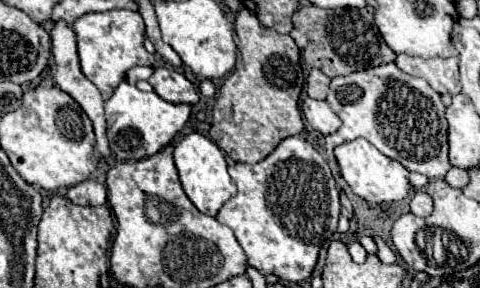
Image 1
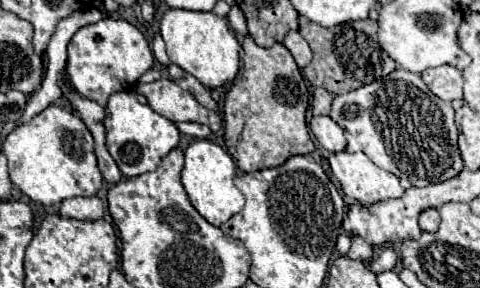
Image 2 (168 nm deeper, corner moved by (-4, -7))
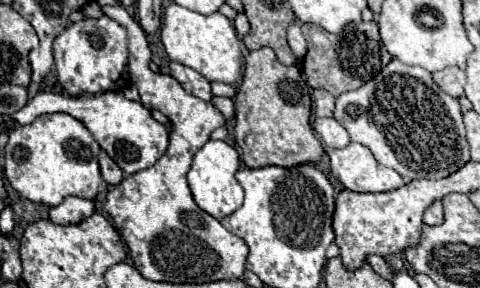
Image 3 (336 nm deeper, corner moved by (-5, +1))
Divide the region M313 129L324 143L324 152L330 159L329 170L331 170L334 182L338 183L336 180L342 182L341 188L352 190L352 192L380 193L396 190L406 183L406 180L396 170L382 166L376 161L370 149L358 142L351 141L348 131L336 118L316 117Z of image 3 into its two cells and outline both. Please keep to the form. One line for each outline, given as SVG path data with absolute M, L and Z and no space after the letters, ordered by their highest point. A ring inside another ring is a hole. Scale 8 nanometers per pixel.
M334 117L314 118L313 129L324 143L324 148L341 149L350 144L348 131Z
M350 141L341 149L324 148L329 157L329 170L334 182L342 182L341 188L360 193L380 193L401 188L406 180L396 170L382 166L371 150Z

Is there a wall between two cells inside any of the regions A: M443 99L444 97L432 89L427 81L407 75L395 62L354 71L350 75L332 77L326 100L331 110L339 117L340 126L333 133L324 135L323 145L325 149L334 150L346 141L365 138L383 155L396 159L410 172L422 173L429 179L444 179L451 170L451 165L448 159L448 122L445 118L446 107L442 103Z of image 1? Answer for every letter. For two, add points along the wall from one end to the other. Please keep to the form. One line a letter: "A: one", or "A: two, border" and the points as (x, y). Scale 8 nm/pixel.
A: one

